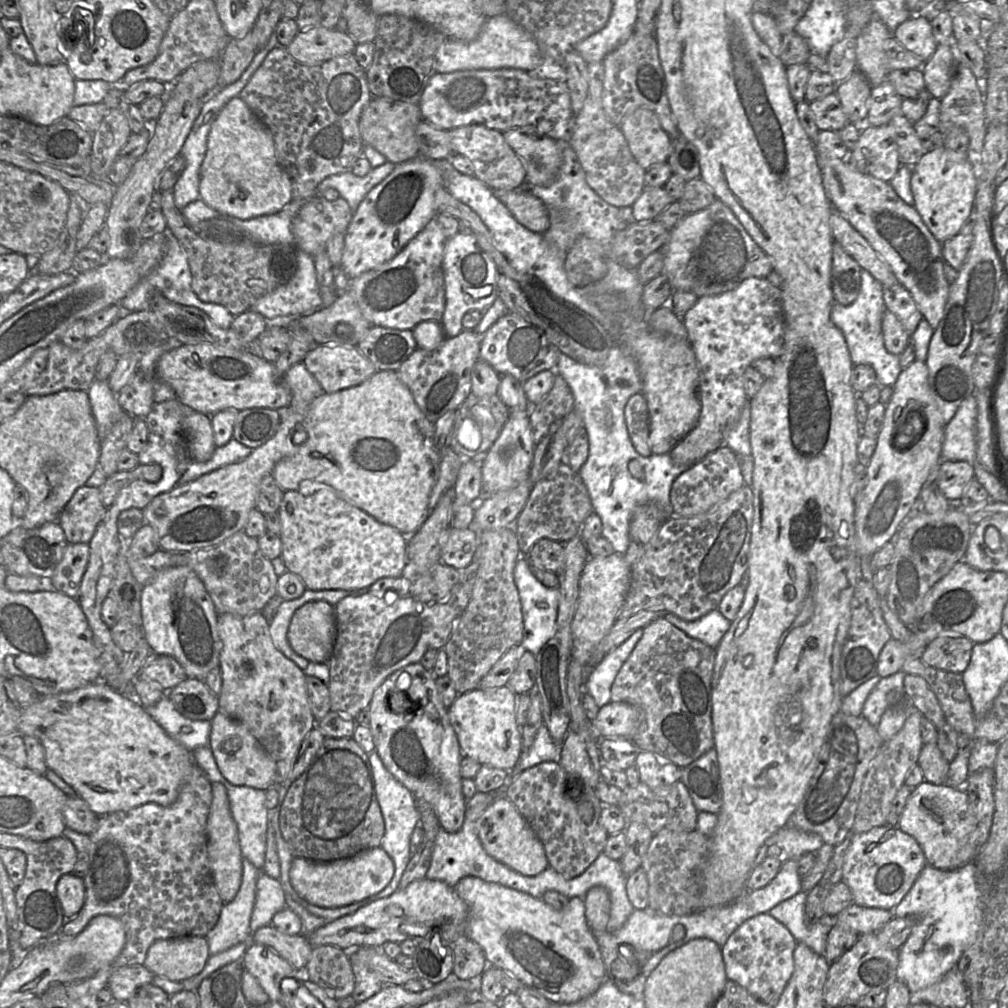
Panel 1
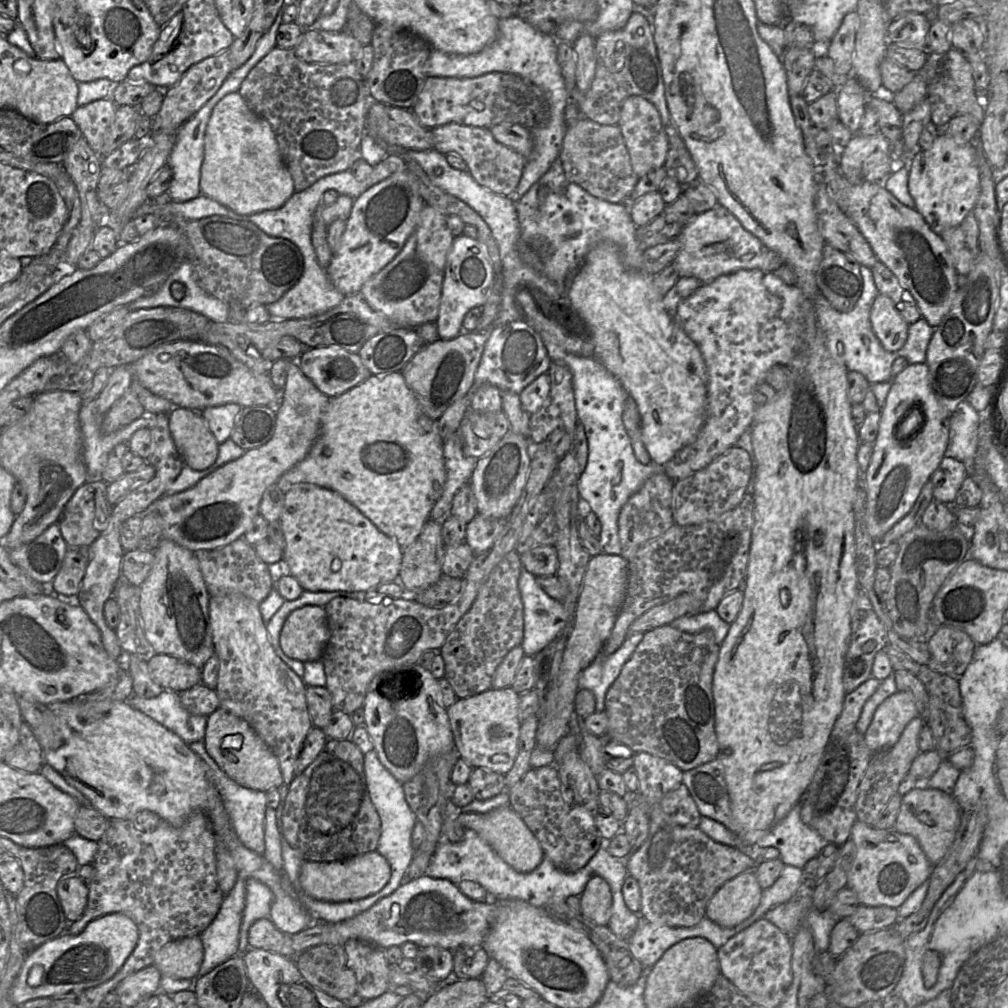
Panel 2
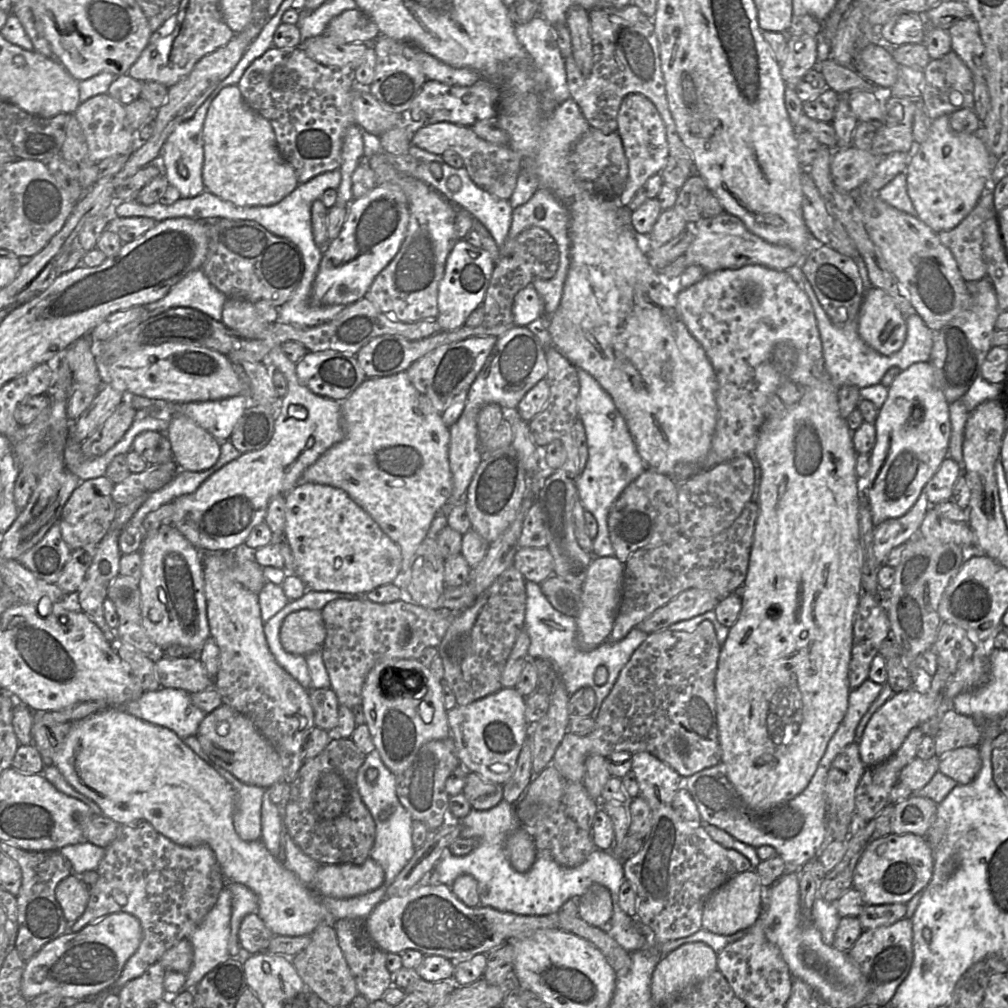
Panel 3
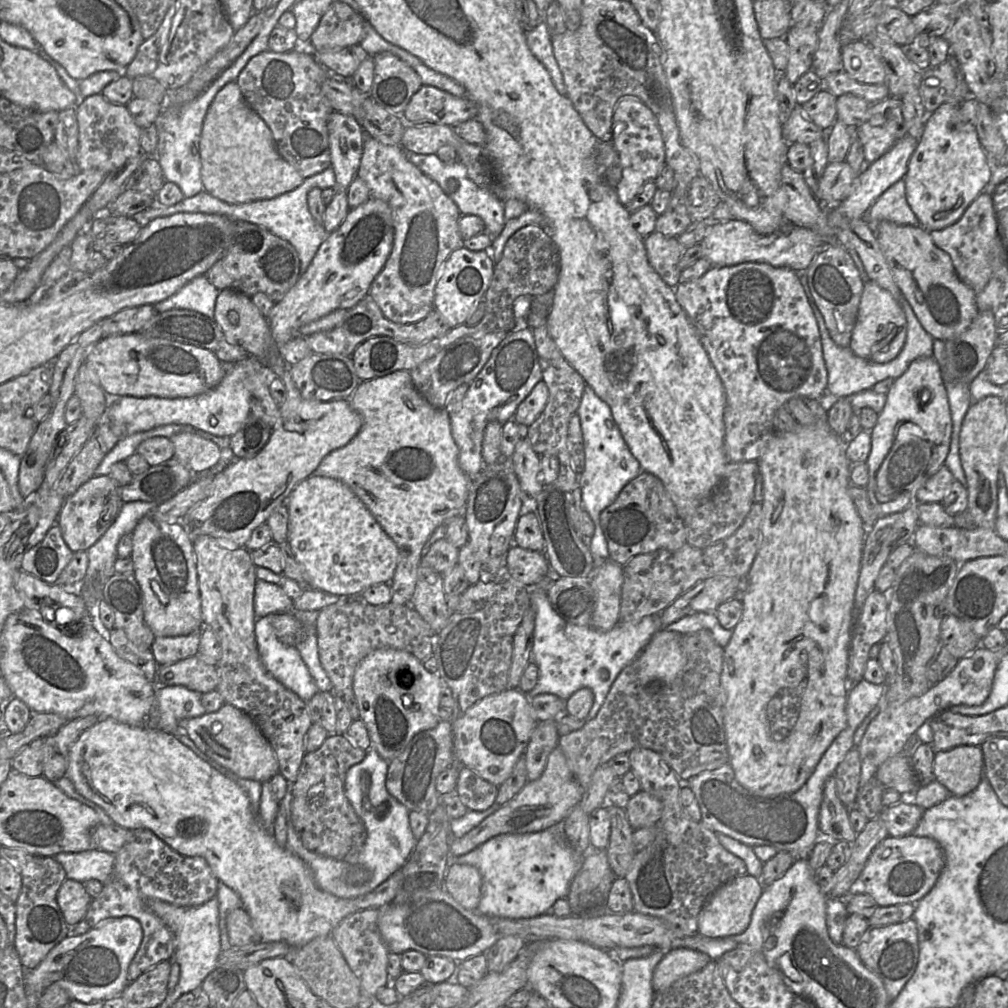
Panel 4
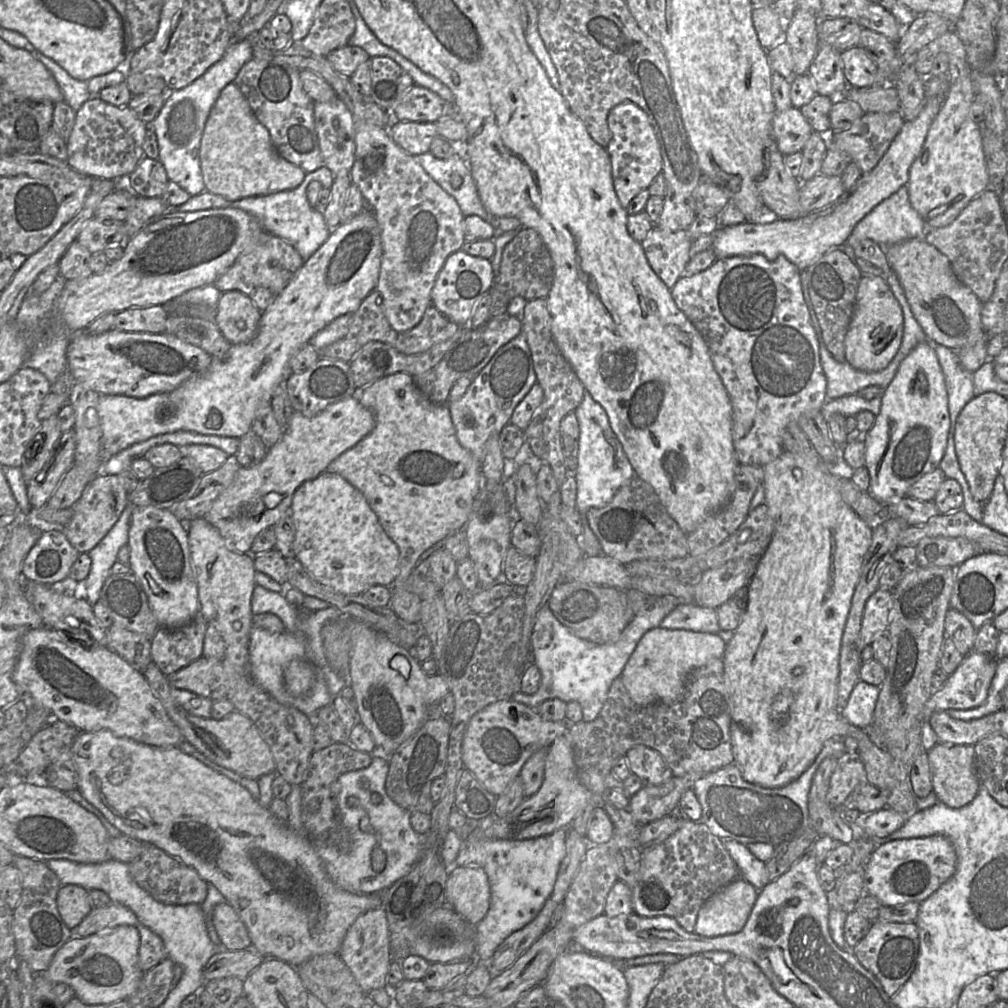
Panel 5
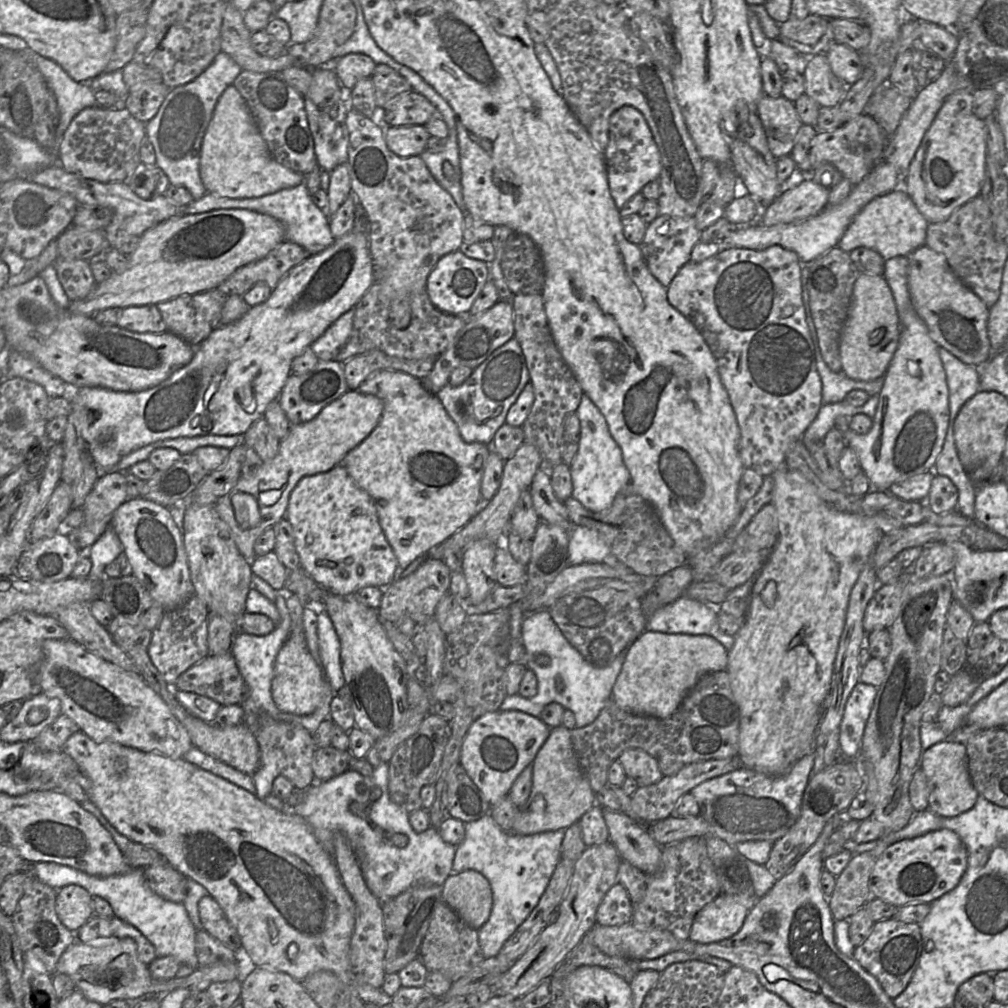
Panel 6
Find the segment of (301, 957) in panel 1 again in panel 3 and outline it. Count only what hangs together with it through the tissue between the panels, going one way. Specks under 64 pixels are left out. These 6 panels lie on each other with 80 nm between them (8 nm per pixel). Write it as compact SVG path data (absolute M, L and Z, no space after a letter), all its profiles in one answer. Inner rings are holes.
M250 913L242 920L238 937L243 954L252 955L267 951L274 935L257 913Z

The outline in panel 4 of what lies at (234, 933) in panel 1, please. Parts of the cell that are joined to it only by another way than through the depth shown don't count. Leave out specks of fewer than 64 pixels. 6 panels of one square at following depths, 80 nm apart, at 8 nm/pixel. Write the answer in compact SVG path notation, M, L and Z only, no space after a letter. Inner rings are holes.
M213 897L199 906L176 906L160 900L149 900L148 909L159 917L174 933L175 951L170 959L180 966L179 981L163 1002L163 1006L172 1007L175 1001L185 993L198 992L205 978L218 967L222 952L219 929L219 901Z

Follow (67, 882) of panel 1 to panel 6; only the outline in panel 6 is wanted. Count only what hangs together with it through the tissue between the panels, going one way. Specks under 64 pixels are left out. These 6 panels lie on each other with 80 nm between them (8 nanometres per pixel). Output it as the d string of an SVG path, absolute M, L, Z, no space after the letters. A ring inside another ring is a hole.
M66 885L57 890L55 909L61 923L75 933L93 915L93 897L83 887Z

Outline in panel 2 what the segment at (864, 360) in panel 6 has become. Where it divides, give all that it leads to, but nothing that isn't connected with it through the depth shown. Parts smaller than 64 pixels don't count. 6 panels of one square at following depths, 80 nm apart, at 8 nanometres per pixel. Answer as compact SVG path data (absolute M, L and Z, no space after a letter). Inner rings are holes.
M882 294L875 298L870 312L872 330L887 352L896 352L908 337L908 323L890 298Z

